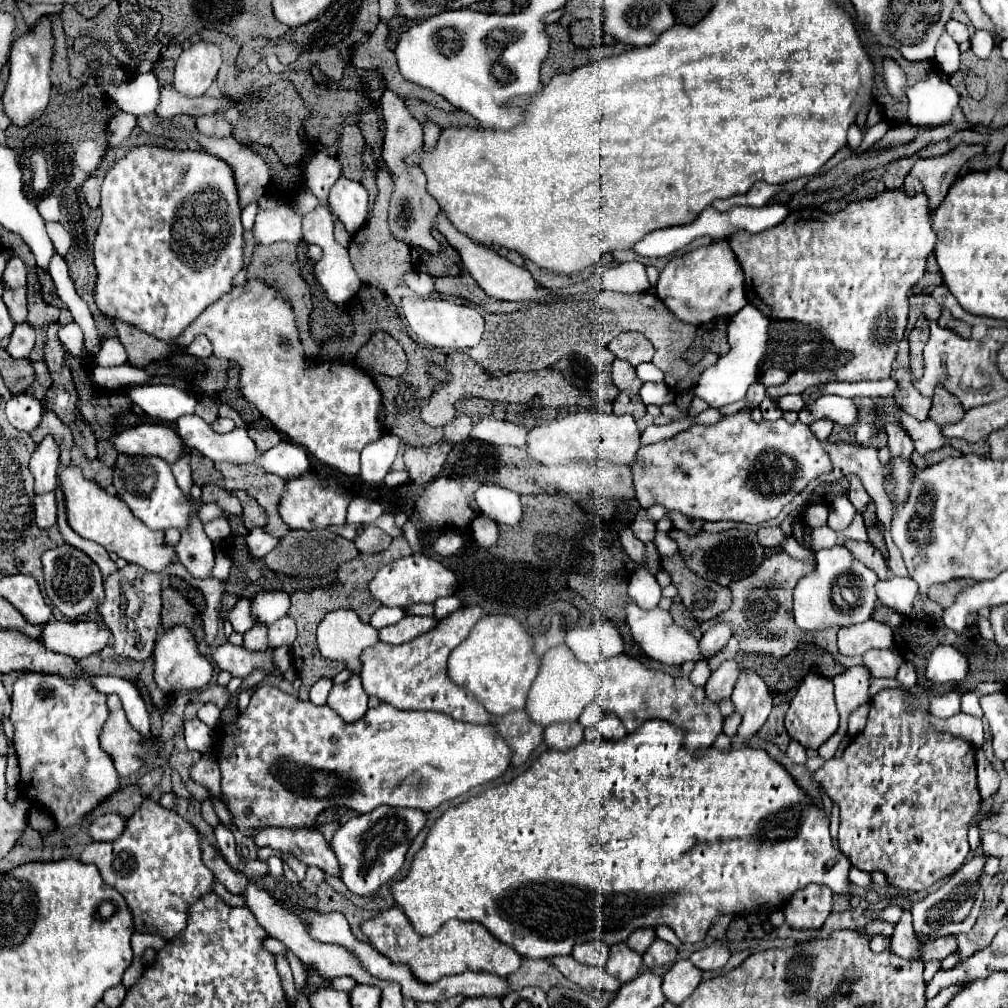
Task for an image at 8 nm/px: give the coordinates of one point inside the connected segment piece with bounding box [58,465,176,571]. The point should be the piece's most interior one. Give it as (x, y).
(91, 512)

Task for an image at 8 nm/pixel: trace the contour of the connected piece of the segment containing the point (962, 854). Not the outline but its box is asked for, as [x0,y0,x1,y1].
[814,687,982,891]

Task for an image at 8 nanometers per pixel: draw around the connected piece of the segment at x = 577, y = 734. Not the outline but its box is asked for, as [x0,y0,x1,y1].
[544,723,584,751]

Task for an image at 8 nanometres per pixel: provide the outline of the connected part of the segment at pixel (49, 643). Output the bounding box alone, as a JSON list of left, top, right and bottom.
[40,621,110,659]

